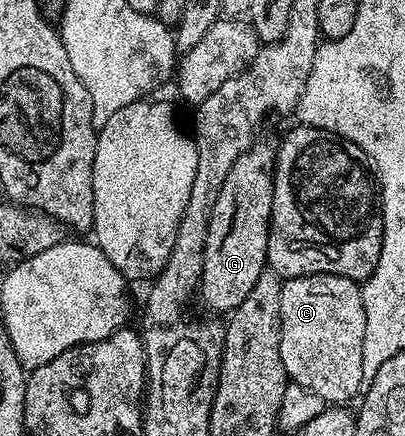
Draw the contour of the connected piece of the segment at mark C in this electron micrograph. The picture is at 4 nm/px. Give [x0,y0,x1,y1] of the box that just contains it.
[279,276,367,405]

